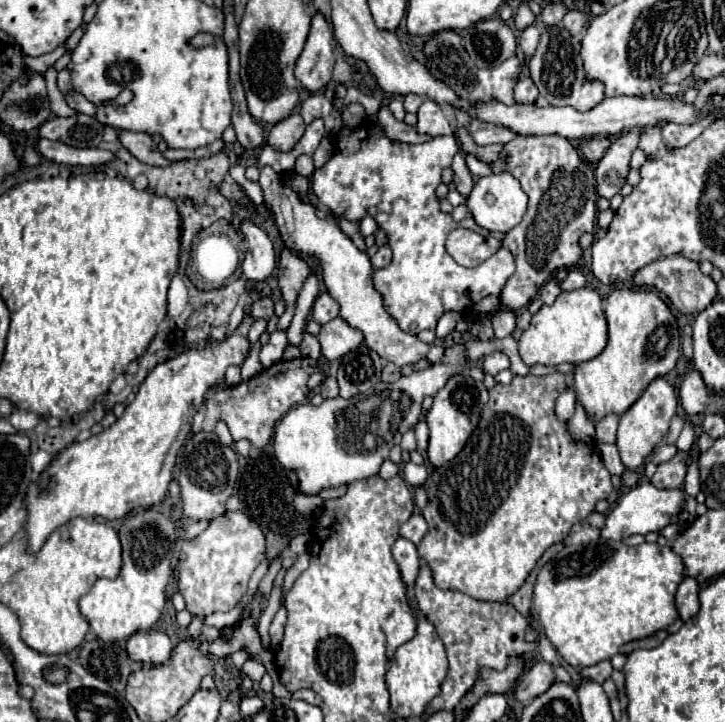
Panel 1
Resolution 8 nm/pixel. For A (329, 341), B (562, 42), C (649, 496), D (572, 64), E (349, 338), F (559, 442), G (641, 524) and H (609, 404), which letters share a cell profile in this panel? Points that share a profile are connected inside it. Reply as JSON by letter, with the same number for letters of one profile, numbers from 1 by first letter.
{"A":1,"B":2,"C":3,"D":2,"E":1,"F":4,"G":3,"H":5}

